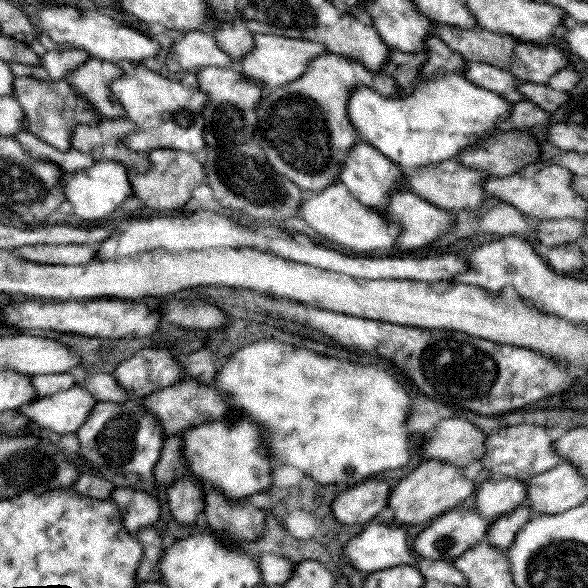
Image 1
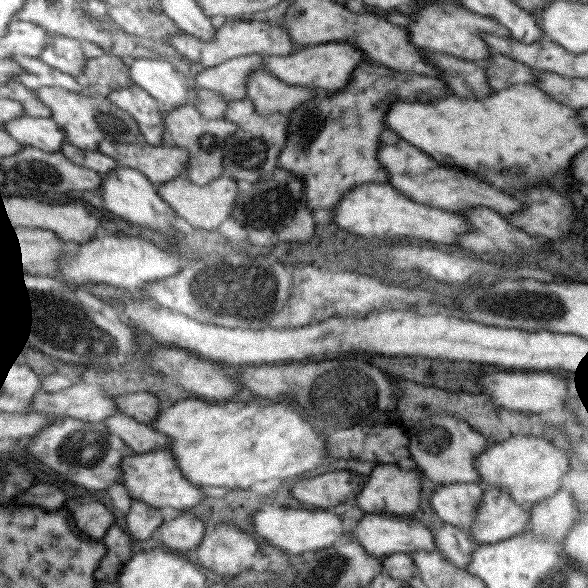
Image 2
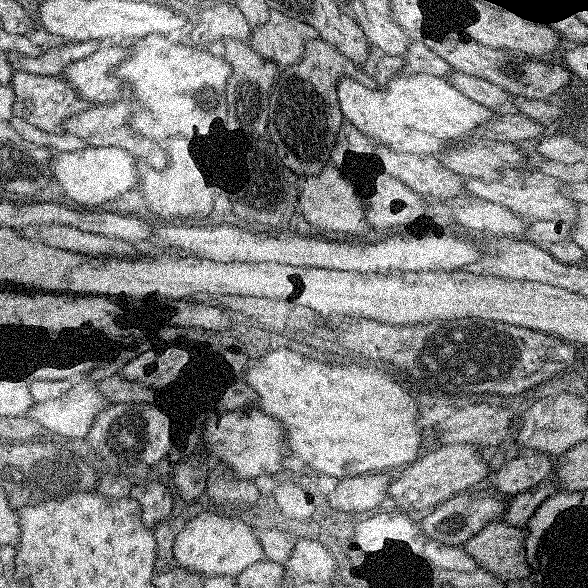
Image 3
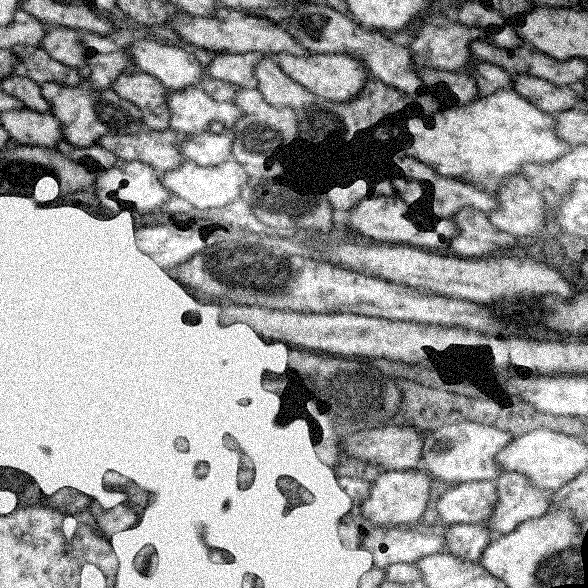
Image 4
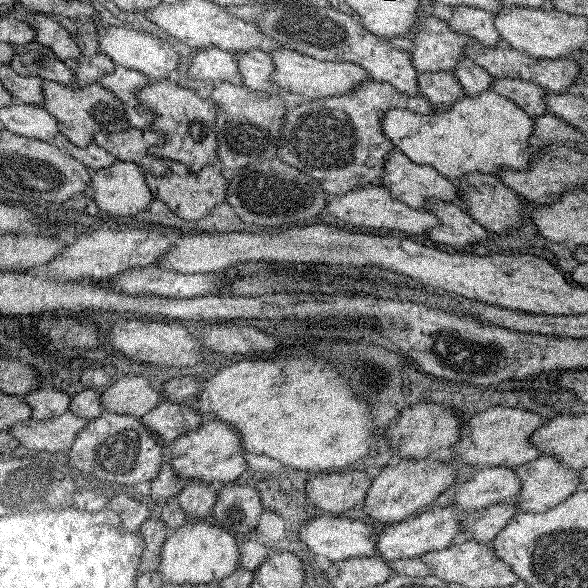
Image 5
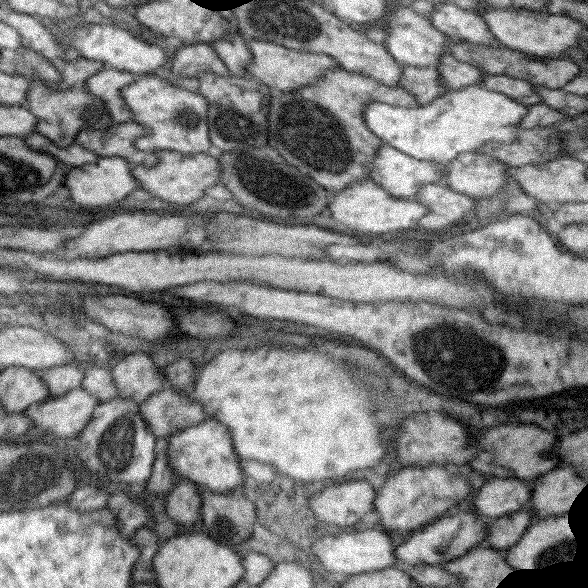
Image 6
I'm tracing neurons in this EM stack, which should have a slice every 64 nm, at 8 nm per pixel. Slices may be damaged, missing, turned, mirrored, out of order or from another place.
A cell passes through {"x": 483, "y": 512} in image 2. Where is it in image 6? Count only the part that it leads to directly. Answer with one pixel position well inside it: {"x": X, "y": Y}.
{"x": 562, "y": 491}

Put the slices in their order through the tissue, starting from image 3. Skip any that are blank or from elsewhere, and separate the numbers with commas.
3, 1, 6, 5, 4, 2

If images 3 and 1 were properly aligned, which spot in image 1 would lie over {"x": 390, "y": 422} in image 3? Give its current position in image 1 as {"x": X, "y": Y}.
{"x": 396, "y": 419}

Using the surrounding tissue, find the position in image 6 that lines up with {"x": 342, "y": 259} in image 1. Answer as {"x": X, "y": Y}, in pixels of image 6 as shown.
{"x": 356, "y": 246}

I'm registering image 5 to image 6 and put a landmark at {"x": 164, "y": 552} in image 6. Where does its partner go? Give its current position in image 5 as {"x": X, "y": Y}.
{"x": 176, "y": 538}

